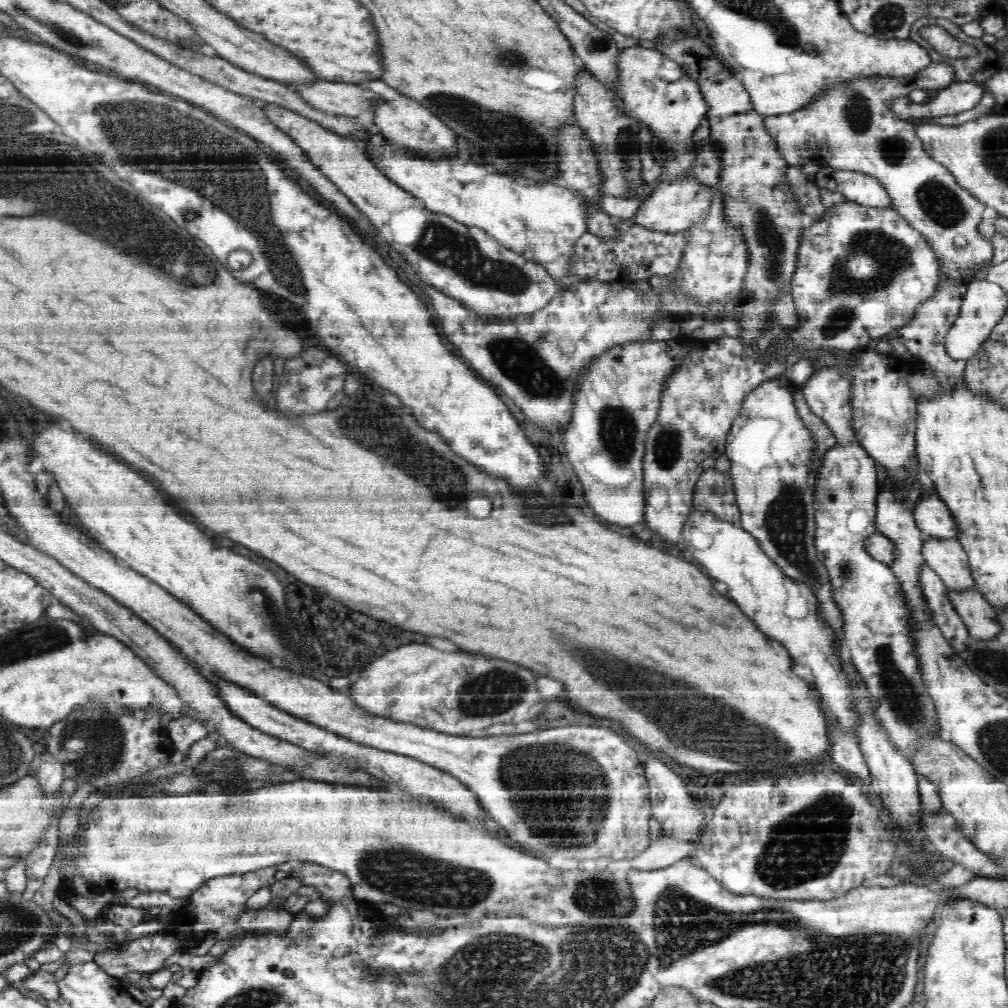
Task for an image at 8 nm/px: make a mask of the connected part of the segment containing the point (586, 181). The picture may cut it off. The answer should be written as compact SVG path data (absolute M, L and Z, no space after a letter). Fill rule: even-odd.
M574 122L573 126L564 128L562 136L562 164L561 179L568 189L577 189L584 193L590 201L596 197L602 197L602 191L598 190L599 172L595 166L595 158L591 148Z

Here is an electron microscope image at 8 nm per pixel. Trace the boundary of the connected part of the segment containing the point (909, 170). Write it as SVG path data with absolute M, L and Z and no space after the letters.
M945 59L942 63L926 66L924 70L918 71L914 80L902 80L902 84L882 84L882 80L878 80L878 84L850 84L850 88L834 88L826 100L818 100L818 104L814 104L814 108L806 108L806 112L766 116L763 130L770 135L779 154L791 166L812 163L820 167L832 166L836 170L863 172L878 179L890 195L891 207L926 238L927 246L934 250L941 270L946 272L946 280L958 283L958 280L970 282L970 278L962 276L958 270L974 270L974 264L986 264L986 260L992 258L994 248L991 239L980 232L978 225L986 206L969 189L958 184L948 168L922 149L922 141L916 138L914 132L914 122L886 116L886 108L882 108L882 100L890 100L890 96L902 96L902 92L910 93L912 90L946 88L954 77L954 69L946 65Z

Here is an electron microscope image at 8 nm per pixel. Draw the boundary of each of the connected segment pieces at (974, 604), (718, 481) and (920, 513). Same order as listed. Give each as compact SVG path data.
M947 590L947 597L961 616L973 640L990 640L1000 634L1000 624L996 622L994 606L977 590L954 592Z
M715 468L706 469L700 475L695 486L693 503L701 507L702 511L713 511L718 517L732 523L741 520L732 477Z
M936 493L916 504L914 519L924 537L957 540L960 536L960 527L953 513Z

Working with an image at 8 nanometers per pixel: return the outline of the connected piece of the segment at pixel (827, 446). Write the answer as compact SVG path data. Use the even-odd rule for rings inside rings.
M788 381L784 387L794 396L798 416L813 440L813 453L807 464L807 472L809 472L809 478L814 481L814 478L820 474L820 468L824 466L824 456L837 445L837 440L826 421L811 412L801 393L800 385Z

